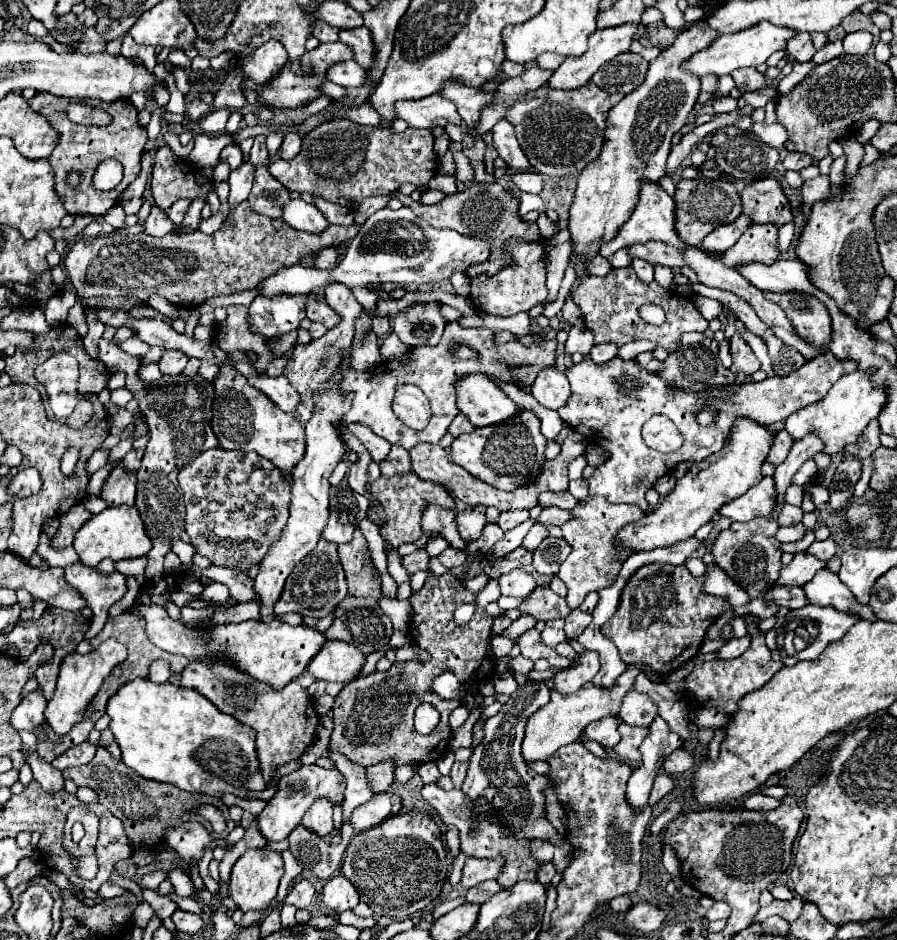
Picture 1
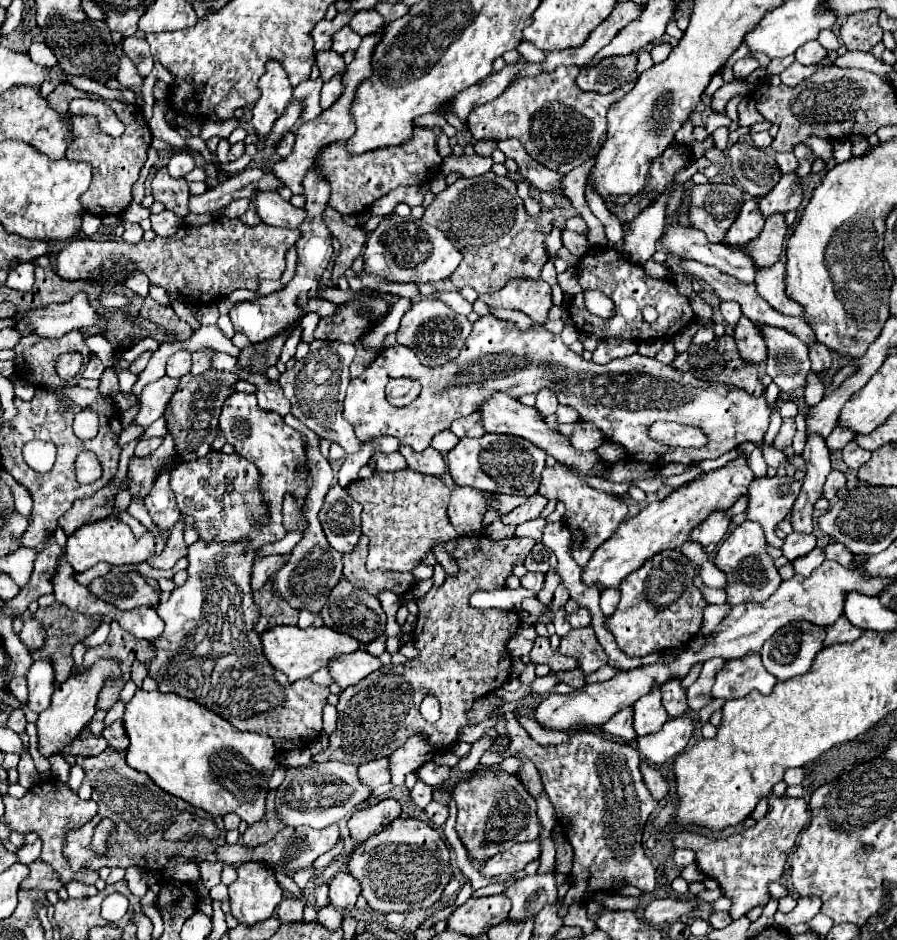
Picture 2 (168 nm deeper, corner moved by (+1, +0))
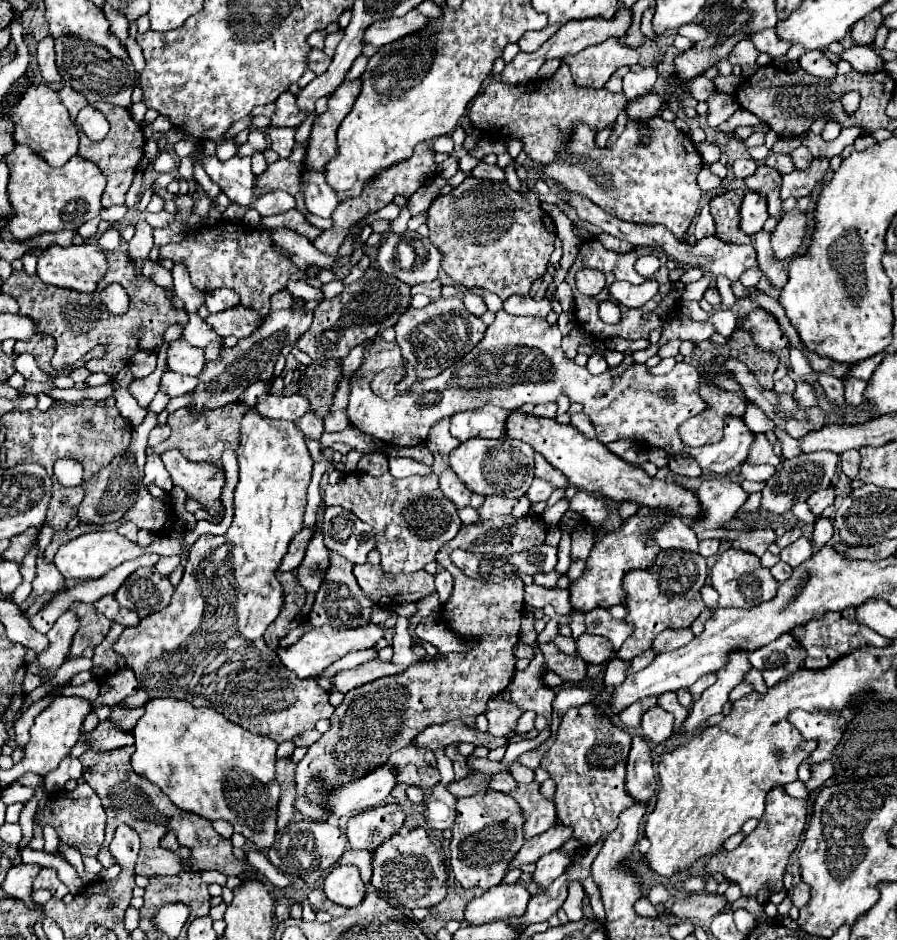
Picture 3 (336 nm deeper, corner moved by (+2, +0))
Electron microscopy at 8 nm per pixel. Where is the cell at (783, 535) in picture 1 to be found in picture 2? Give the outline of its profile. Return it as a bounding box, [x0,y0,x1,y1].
[782,533,816,561]

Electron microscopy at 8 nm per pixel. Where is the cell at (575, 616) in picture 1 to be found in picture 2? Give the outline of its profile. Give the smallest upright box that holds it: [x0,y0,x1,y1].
[560,627,608,675]

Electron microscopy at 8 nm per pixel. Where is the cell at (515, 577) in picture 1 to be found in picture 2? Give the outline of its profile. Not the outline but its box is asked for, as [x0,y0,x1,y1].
[522,573,544,591]

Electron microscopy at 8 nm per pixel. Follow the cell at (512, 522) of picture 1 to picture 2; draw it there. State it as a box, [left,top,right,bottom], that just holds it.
[502,493,548,525]

